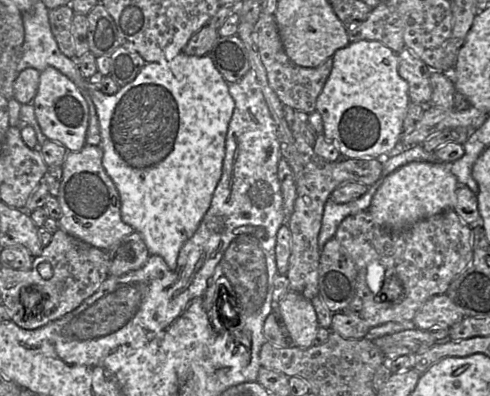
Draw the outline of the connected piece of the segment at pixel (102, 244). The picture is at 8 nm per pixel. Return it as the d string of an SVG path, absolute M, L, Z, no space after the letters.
M85 144L79 152L68 152L62 165L62 180L57 199L62 215L59 229L101 250L109 250L134 229L121 217L119 192L105 171L103 150L97 145Z

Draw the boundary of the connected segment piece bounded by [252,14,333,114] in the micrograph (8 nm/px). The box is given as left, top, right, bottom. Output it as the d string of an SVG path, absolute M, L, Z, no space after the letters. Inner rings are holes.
M274 14L260 15L254 25L252 38L258 46L269 85L280 101L295 111L305 112L306 114L311 114L316 111L317 97L321 93L333 67L332 58L327 59L324 63L315 68L301 67L292 62L284 50Z

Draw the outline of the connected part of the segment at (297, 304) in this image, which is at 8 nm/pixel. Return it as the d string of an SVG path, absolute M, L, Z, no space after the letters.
M289 289L279 302L277 314L290 333L292 345L300 348L314 345L320 326L310 299Z

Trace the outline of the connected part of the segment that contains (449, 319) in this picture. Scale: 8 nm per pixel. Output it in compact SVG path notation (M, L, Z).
M444 293L429 298L412 320L416 328L428 330L434 325L453 326L464 317L462 308Z

